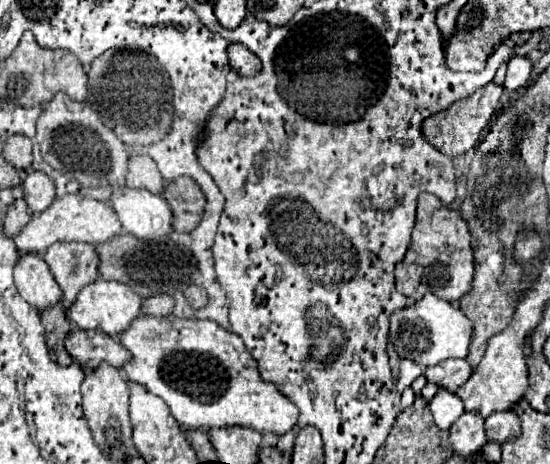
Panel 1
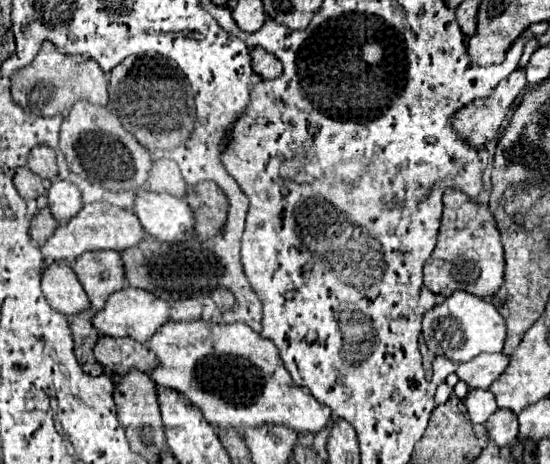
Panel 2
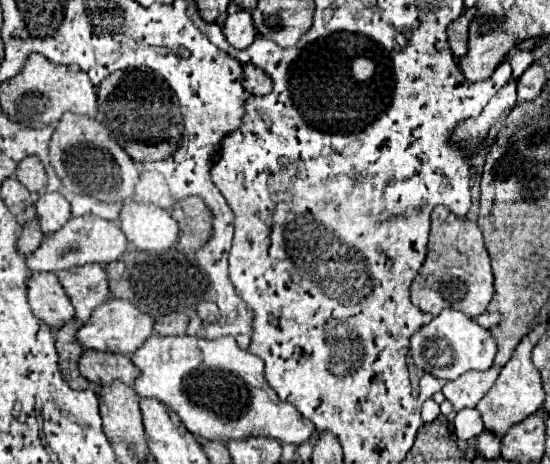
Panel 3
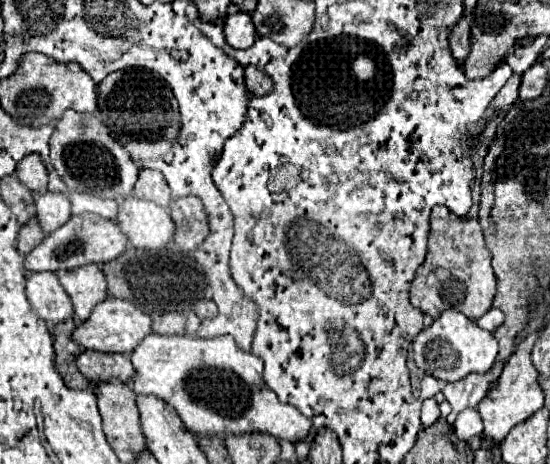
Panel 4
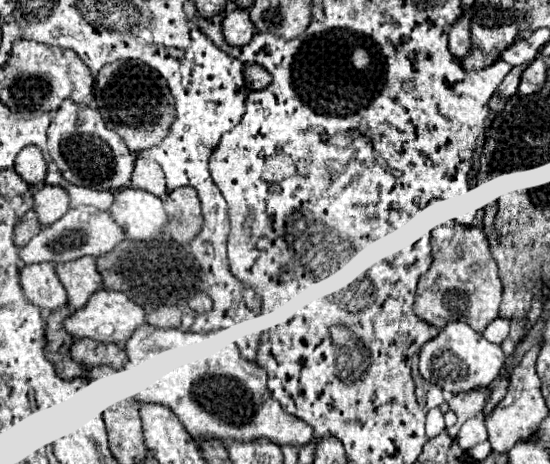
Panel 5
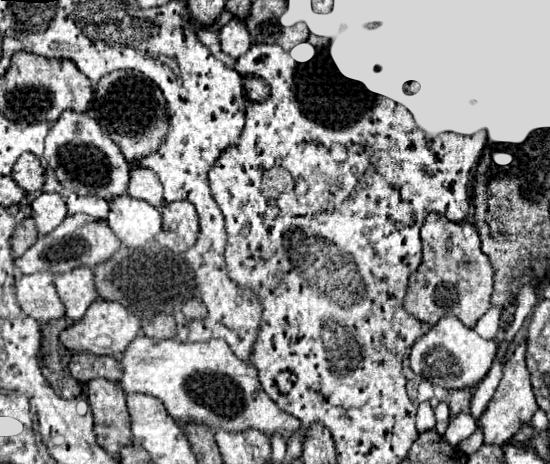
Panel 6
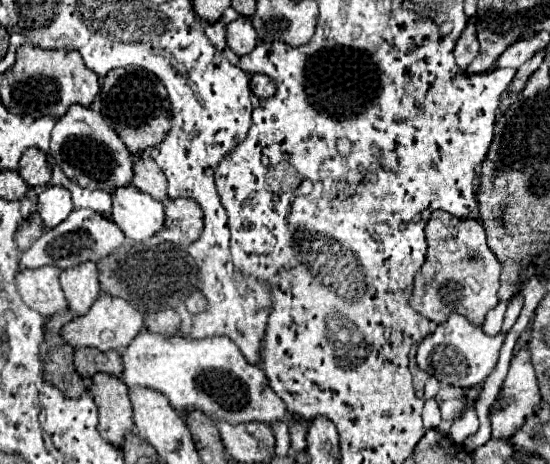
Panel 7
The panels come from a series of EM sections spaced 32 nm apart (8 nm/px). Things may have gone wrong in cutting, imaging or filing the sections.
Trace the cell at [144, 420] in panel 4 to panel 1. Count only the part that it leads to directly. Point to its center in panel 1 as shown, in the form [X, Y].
[164, 445]

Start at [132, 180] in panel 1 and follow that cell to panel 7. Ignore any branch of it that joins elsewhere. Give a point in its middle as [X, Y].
[147, 177]

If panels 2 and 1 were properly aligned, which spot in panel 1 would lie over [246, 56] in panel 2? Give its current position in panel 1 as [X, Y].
[226, 52]

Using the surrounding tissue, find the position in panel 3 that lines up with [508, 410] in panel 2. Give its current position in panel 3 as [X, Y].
[494, 428]

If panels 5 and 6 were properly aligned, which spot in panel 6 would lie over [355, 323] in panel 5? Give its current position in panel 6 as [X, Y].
[347, 320]

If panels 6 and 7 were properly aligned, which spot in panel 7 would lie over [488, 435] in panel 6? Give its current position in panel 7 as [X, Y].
[493, 431]

